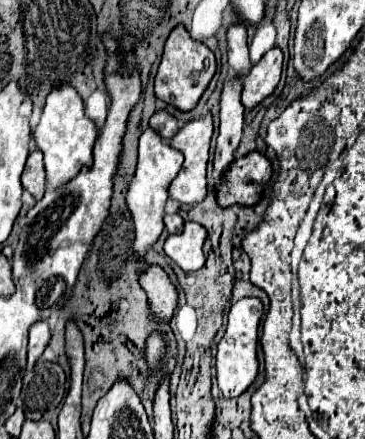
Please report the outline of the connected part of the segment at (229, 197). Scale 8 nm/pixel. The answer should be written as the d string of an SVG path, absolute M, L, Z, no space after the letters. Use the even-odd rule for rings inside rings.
M251 151L249 155L235 159L225 171L225 179L217 183L217 203L221 207L231 205L255 205L261 197L263 185L271 179L271 163L259 153Z

